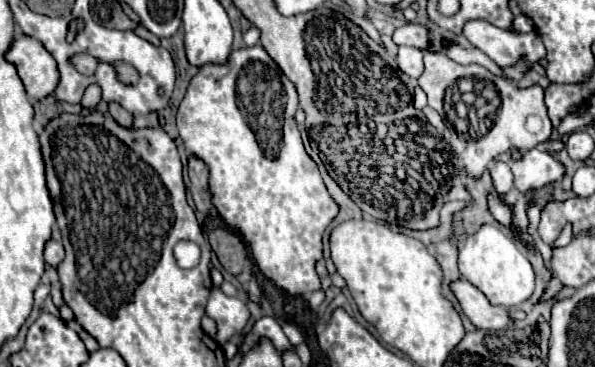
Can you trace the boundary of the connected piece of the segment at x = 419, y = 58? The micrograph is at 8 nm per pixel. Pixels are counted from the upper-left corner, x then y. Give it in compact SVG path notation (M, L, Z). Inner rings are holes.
M399 47L397 63L399 63L399 69L413 79L421 77L423 73L423 53L415 47Z

